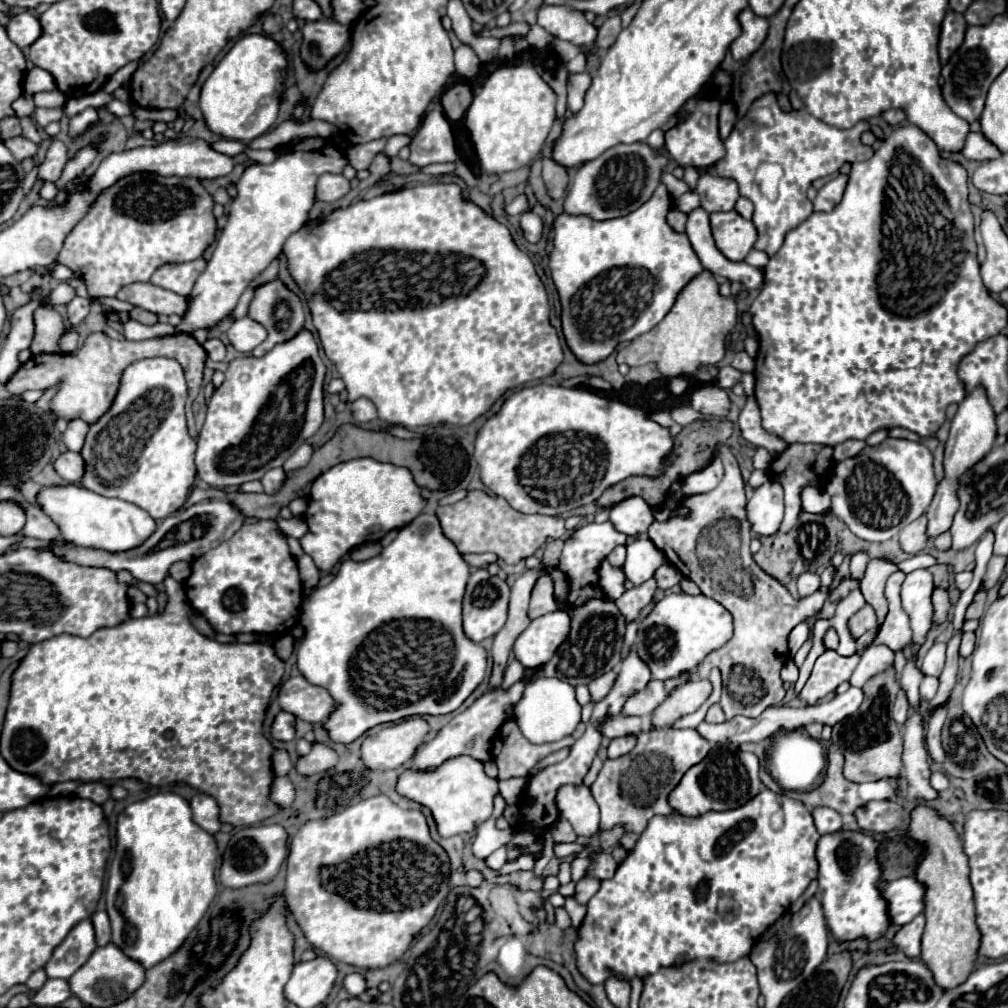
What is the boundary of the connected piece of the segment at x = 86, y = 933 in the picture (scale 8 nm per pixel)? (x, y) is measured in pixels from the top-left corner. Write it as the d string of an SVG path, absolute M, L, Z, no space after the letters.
M90 920L78 922L64 942L54 950L52 958L46 962L44 970L48 978L64 978L68 980L96 950L94 928Z

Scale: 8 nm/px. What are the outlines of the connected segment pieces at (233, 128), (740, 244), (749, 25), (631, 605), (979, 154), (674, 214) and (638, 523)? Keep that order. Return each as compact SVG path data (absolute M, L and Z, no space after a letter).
M248 34L240 38L218 62L218 66L202 86L200 108L206 126L214 134L240 142L250 142L266 134L278 116L278 104L284 92L284 68L286 58L282 54L282 48L272 38L260 34Z
M738 212L710 214L712 234L718 250L732 262L742 262L756 242L756 226Z
M744 8L738 20L742 26L742 34L730 44L730 52L736 60L744 60L764 42L764 36L768 34L768 20L754 14L750 8Z
M650 578L650 580L646 580L644 584L630 588L620 600L616 600L620 612L626 616L628 622L634 620L634 618L638 618L640 610L646 606L646 604L642 604L642 602L652 600L656 588L658 588L658 586L656 586L656 578Z
M976 132L968 134L962 154L970 160L994 160L996 156L1002 156L1002 152L984 134L976 134Z
M672 208L670 214L668 214L668 224L670 224L676 232L684 232L684 226L686 226L686 214L680 212L678 208Z
M630 496L610 508L610 522L626 536L638 536L648 530L648 526L654 522L654 516L644 498Z

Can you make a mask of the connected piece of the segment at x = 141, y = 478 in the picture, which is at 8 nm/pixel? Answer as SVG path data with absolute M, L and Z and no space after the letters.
M148 358L130 364L122 378L116 398L108 412L90 426L84 450L80 452L86 462L86 472L82 476L82 486L108 498L124 498L126 502L136 504L138 508L146 510L154 520L164 520L166 516L174 514L186 500L194 478L194 452L196 440L190 438L186 428L184 404L188 398L184 370L176 360L170 358Z

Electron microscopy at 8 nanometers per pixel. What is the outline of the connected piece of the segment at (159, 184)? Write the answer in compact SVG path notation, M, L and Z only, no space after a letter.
M134 172L120 178L114 186L102 190L96 196L84 218L66 236L56 260L68 266L76 278L86 284L90 298L116 296L122 286L148 282L152 274L164 264L184 264L202 258L216 238L216 218L212 208L214 200L198 178Z

